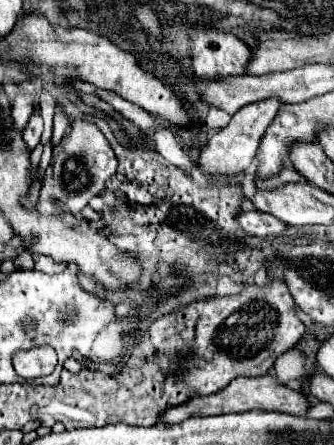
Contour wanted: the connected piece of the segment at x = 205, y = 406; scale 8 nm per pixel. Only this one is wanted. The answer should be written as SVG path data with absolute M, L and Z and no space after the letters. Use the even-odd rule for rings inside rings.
M258 376L258 378L234 378L234 382L230 382L224 390L220 390L218 394L210 394L210 396L196 396L190 402L170 408L162 414L162 422L166 424L176 424L182 422L186 418L192 416L216 416L216 414L228 414L228 412L248 412L248 410L278 410L278 412L288 412L288 414L298 414L298 416L306 416L310 404L308 398L298 392L298 390L290 390L288 386L280 384L276 376Z

